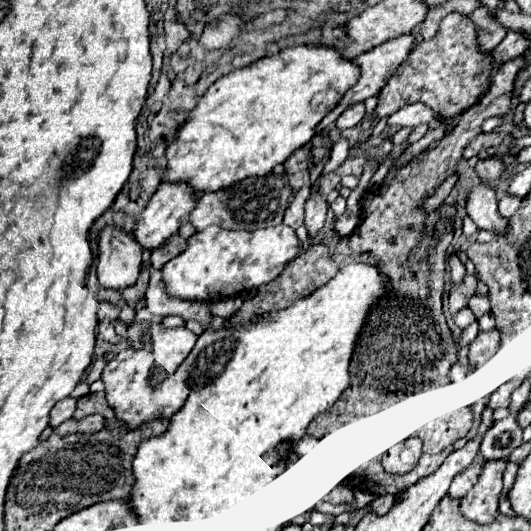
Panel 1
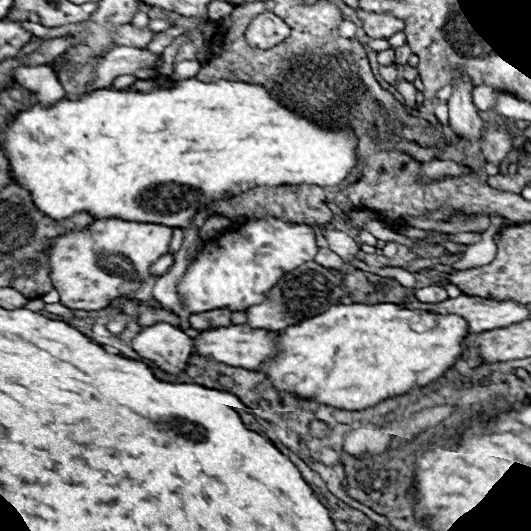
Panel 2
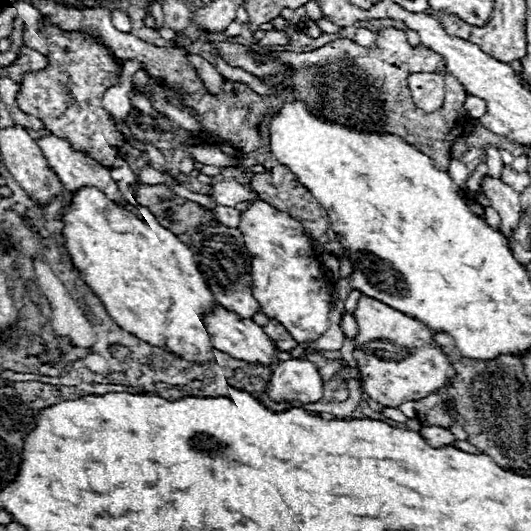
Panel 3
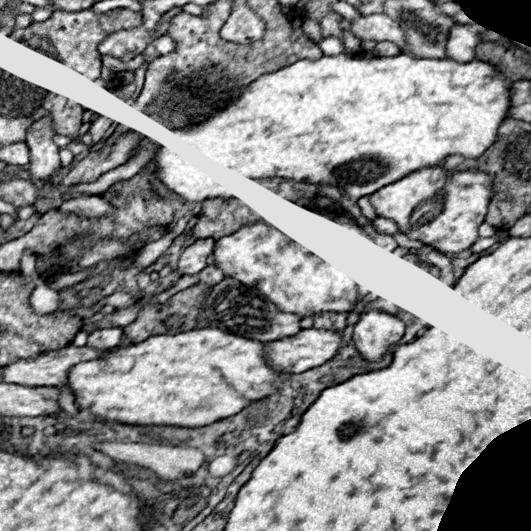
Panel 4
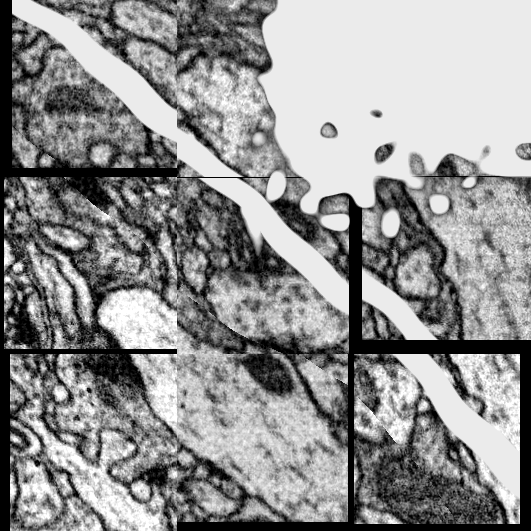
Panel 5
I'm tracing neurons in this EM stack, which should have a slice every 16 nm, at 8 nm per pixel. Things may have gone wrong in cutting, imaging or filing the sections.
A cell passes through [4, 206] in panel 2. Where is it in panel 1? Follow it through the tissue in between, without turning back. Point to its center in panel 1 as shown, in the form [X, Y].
[71, 468]

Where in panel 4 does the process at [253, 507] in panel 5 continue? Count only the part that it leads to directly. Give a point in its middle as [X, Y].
[427, 30]

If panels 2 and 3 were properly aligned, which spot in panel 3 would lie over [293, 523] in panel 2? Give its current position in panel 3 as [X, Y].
[77, 436]

